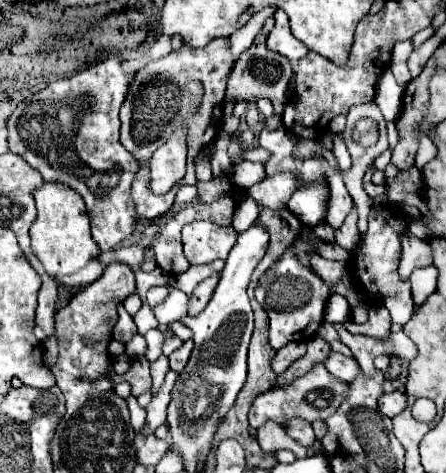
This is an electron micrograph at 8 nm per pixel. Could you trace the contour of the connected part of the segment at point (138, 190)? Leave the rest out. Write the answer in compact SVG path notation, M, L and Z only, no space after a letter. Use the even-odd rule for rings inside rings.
M214 39L202 49L182 47L176 53L170 53L154 63L148 63L144 69L140 69L136 73L136 79L130 85L128 97L120 109L120 121L122 121L120 141L140 163L140 171L132 183L132 199L134 199L134 207L138 213L138 221L150 223L150 221L158 219L160 215L168 213L168 209L174 205L178 189L184 183L186 185L196 183L194 159L200 155L200 151L204 147L208 147L212 143L212 139L216 139L216 135L220 131L222 101L226 95L226 75L230 69L232 69L232 57L228 53L228 39ZM190 79L198 79L204 85L206 93L204 93L204 101L200 103L200 107L190 123L190 131L188 131L186 177L170 193L158 197L158 195L152 195L150 187L148 187L148 159L150 159L152 151L156 151L168 139L168 135L172 131L172 121L176 117L182 117L184 107L188 105L188 97L184 93L184 83Z

